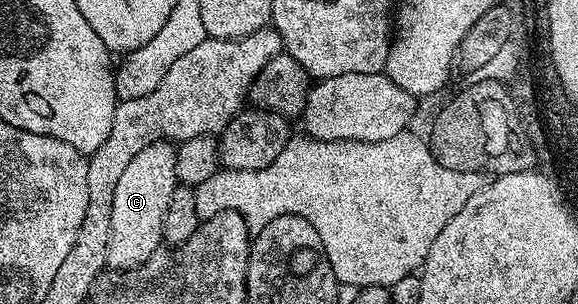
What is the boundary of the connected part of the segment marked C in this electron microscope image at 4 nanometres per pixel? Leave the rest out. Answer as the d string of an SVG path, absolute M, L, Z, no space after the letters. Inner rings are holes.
M171 143L146 146L146 150L126 166L122 178L118 178L118 186L114 186L114 202L110 210L109 269L141 268L157 252L164 239L162 222L166 218L166 206L170 206L170 198L174 198L177 186L176 148Z

